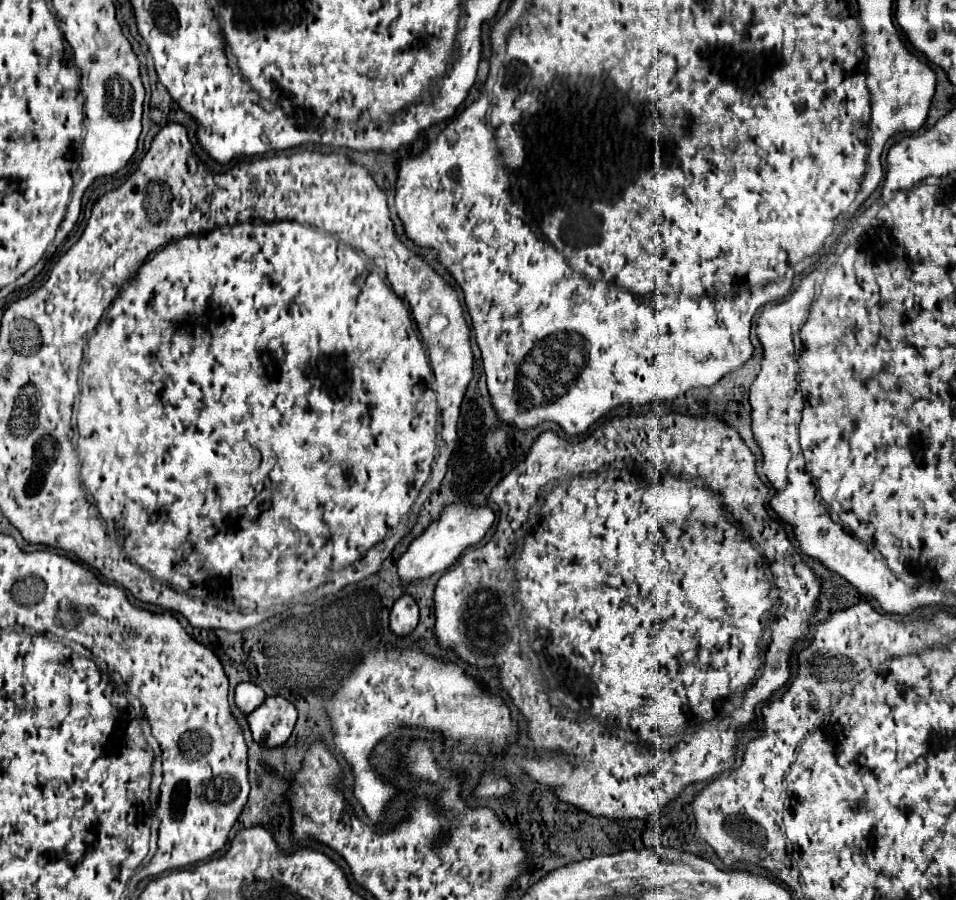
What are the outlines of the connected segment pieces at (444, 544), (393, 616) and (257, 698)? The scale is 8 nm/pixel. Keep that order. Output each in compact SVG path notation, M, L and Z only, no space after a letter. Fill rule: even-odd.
M454 503L446 507L440 519L434 521L420 537L416 537L408 547L408 551L398 559L400 579L404 583L412 583L412 581L428 579L438 571L450 569L468 545L478 543L488 533L492 523L494 523L494 511L490 507L472 507L464 503Z
M402 595L390 611L390 631L398 637L406 637L418 625L418 605L410 595Z
M240 683L236 687L236 705L248 715L254 709L258 709L262 705L262 701L266 699L264 691L260 687L256 687L254 683Z

